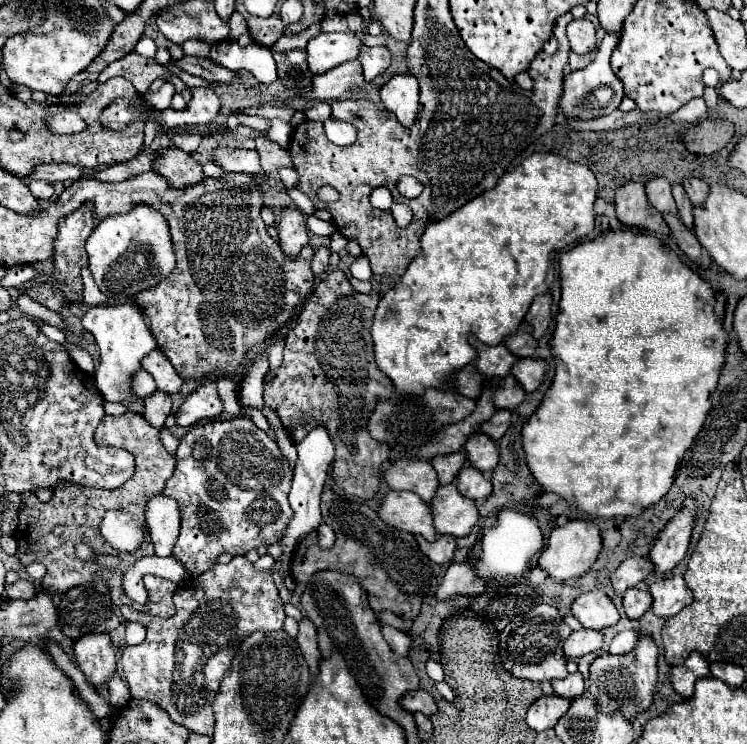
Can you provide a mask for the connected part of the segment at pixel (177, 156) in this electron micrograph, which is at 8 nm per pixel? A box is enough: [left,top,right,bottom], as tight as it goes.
[153,149,205,189]

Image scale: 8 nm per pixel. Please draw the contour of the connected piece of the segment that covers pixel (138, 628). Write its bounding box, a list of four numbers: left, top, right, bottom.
[125,623,145,645]

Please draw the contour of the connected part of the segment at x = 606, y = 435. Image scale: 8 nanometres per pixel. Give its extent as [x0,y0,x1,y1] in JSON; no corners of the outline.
[521,231,727,517]

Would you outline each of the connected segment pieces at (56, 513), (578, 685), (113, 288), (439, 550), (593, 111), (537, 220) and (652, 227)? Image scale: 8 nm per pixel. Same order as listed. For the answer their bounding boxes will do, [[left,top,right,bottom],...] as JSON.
[[17,413,175,593],[553,673,585,699],[85,205,175,301],[415,535,457,563],[559,35,625,119],[371,153,597,393],[615,183,671,235]]

